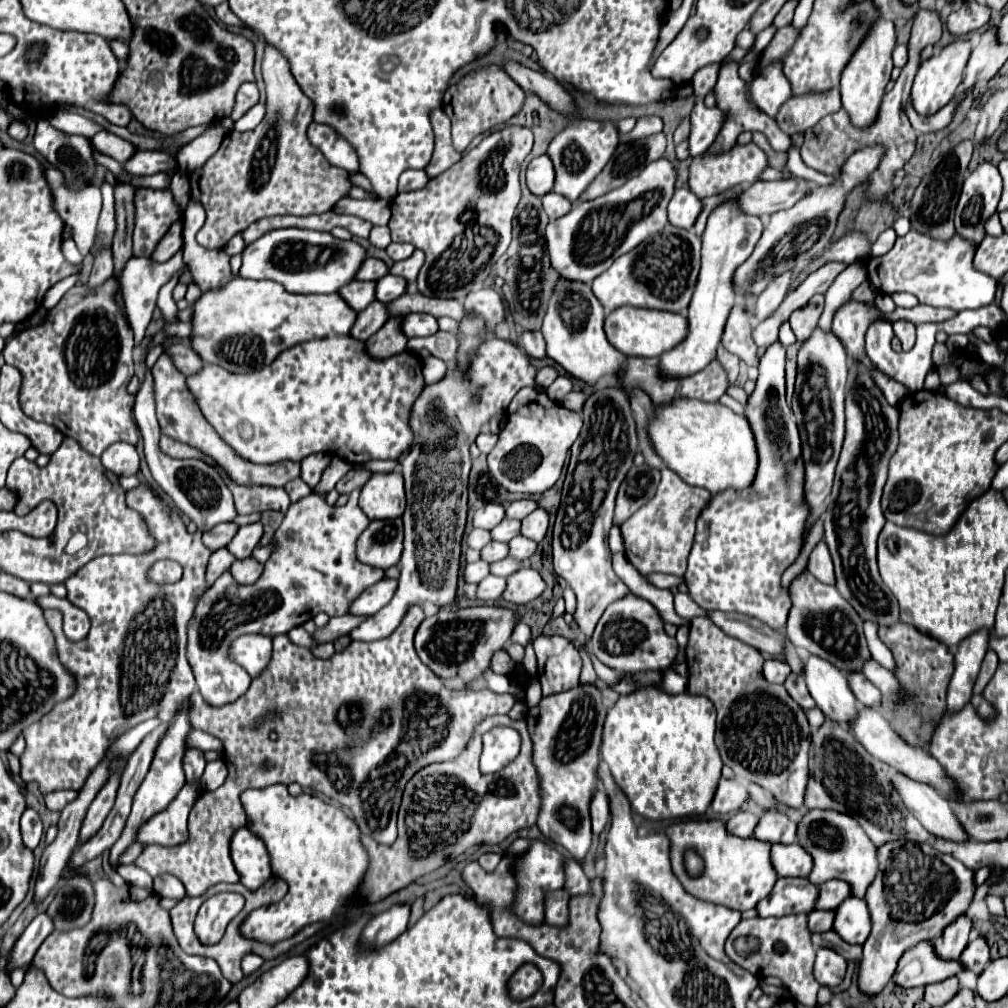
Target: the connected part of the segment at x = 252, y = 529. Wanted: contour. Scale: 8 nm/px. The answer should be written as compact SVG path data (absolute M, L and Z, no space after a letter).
M260 523L244 525L244 527L238 529L236 537L230 541L230 545L228 545L226 549L228 549L236 559L244 559L244 557L248 557L248 555L254 551L254 547L258 545L260 537L262 537L262 525L260 525Z

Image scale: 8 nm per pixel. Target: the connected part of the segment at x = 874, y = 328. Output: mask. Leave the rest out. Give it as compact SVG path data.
M886 321L872 323L866 333L866 357L872 365L892 377L894 381L906 385L910 391L920 391L928 371L934 367L932 355L914 355L914 353L896 353L890 347L892 325Z

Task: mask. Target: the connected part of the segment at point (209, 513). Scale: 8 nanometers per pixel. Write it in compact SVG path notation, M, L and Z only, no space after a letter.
M146 371L146 381L136 397L134 415L138 421L140 433L144 437L144 455L146 455L146 463L150 467L150 473L152 473L154 481L160 485L160 489L170 497L172 505L178 507L184 515L188 515L198 525L200 531L210 531L218 523L232 521L236 517L232 493L230 493L228 485L224 483L224 479L210 465L196 461L196 459L174 459L174 457L160 451L160 447L158 447L160 427L158 427L158 419L156 419L156 411L154 411L152 373L150 371Z

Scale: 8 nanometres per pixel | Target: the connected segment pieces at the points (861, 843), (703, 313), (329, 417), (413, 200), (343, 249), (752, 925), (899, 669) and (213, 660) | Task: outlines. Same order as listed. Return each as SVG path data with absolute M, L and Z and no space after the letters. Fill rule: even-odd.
M812 809L804 815L804 819L798 823L798 845L802 845L802 849L806 849L814 859L814 867L808 875L808 879L814 881L814 885L820 885L830 879L842 879L850 885L852 897L858 899L866 897L866 889L870 881L874 881L874 877L880 871L878 849L866 837L858 821L850 815L832 809L828 811Z
M740 195L720 203L708 217L708 225L702 235L702 269L688 307L688 335L674 349L666 351L660 357L660 371L666 377L690 377L702 371L716 357L716 347L722 339L726 317L730 315L736 299L732 285L734 269L738 269L738 265L742 265L742 261L750 257L754 245L758 243L758 237L762 235L762 219L742 213L738 197Z
M344 335L312 339L282 351L276 361L248 375L228 373L218 365L204 365L186 381L194 403L214 431L234 449L238 457L256 465L272 465L278 461L296 461L312 453L336 455L348 463L364 463L370 459L398 459L412 445L412 429L408 425L410 409L424 389L422 361L418 355L402 351L384 361L368 357L364 343ZM250 421L254 437L244 441L238 435L238 423Z
M506 125L504 129L496 129L484 137L476 149L468 151L460 163L430 179L422 189L398 193L392 199L392 217L388 225L392 231L392 241L412 243L426 255L416 279L422 295L430 293L430 297L458 297L458 293L474 283L466 281L466 285L462 285L462 281L458 281L458 285L450 285L450 281L446 281L446 285L442 285L442 281L430 281L430 269L438 265L438 257L450 249L450 241L454 241L454 237L462 237L462 209L470 209L470 205L474 205L474 213L482 213L482 225L498 233L498 249L494 249L494 257L490 257L490 261L498 261L498 257L508 249L512 237L512 217L520 201L520 165L530 153L532 141L532 131L522 125ZM478 177L490 177L490 189L482 189Z
M276 229L248 245L242 253L242 269L240 275L246 279L270 279L282 283L290 293L336 293L340 287L350 283L362 265L366 251L354 241L340 241L330 233L318 233L308 229Z
M806 913L786 915L786 917L754 917L740 921L730 937L726 939L726 955L740 965L742 969L750 971L756 977L778 977L786 983L790 993L802 1005L816 1007L816 993L820 989L818 981L812 975L814 965L814 945L810 941L810 931L806 925Z
M906 623L880 627L878 637L882 637L882 643L888 645L888 649L892 651L896 659L896 677L910 697L908 703L894 713L890 725L910 745L918 745L926 749L934 723L938 721L938 717L942 717L942 709L946 707L946 689L954 673L954 655L944 643L940 643L930 635L920 633L918 629L914 629L914 625L906 625Z
M360 489L352 491L344 507L332 507L316 493L292 503L280 529L276 531L274 539L278 545L266 561L262 577L254 585L238 585L230 577L230 571L226 571L200 597L188 625L186 657L206 703L224 705L236 701L242 693L246 693L252 681L238 663L230 661L228 649L236 637L244 633L262 633L268 637L288 633L290 629L310 621L320 611L330 617L346 615L352 601L384 577L382 569L362 565L354 553L356 539L370 523L358 507L358 493ZM314 533L316 551L310 551L310 537Z

